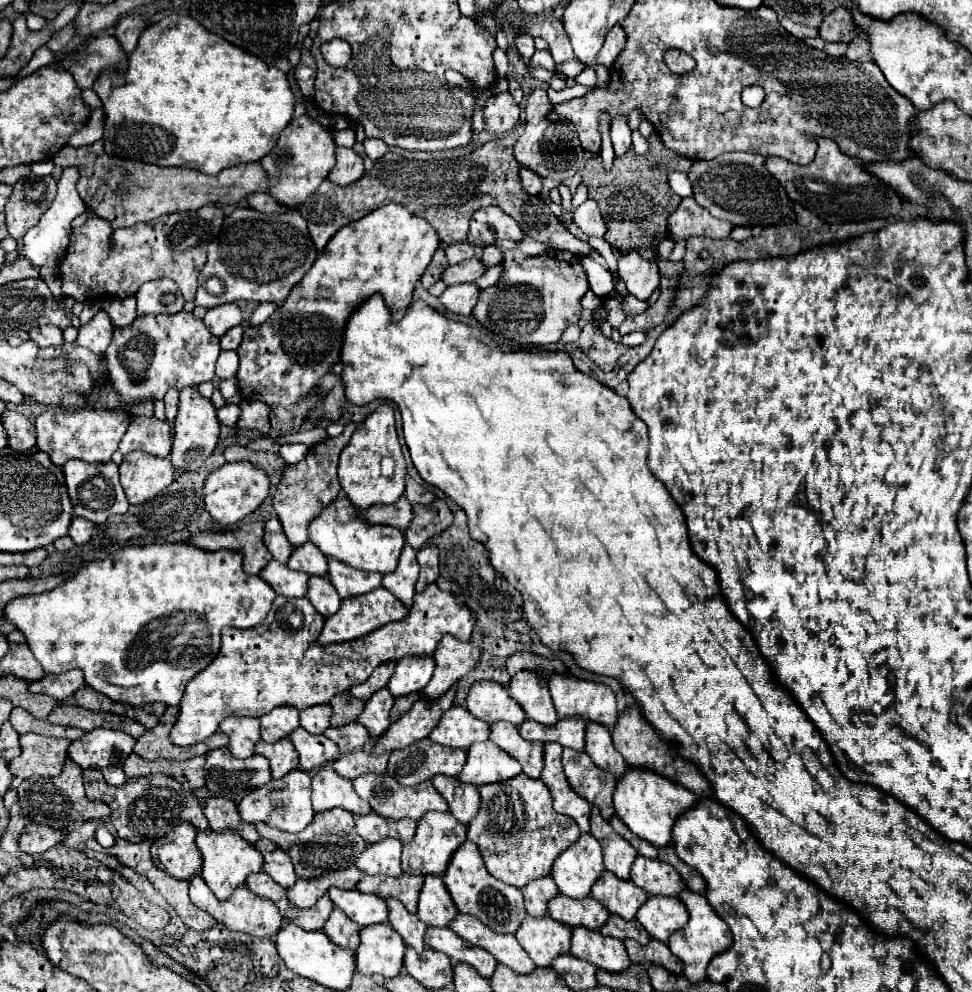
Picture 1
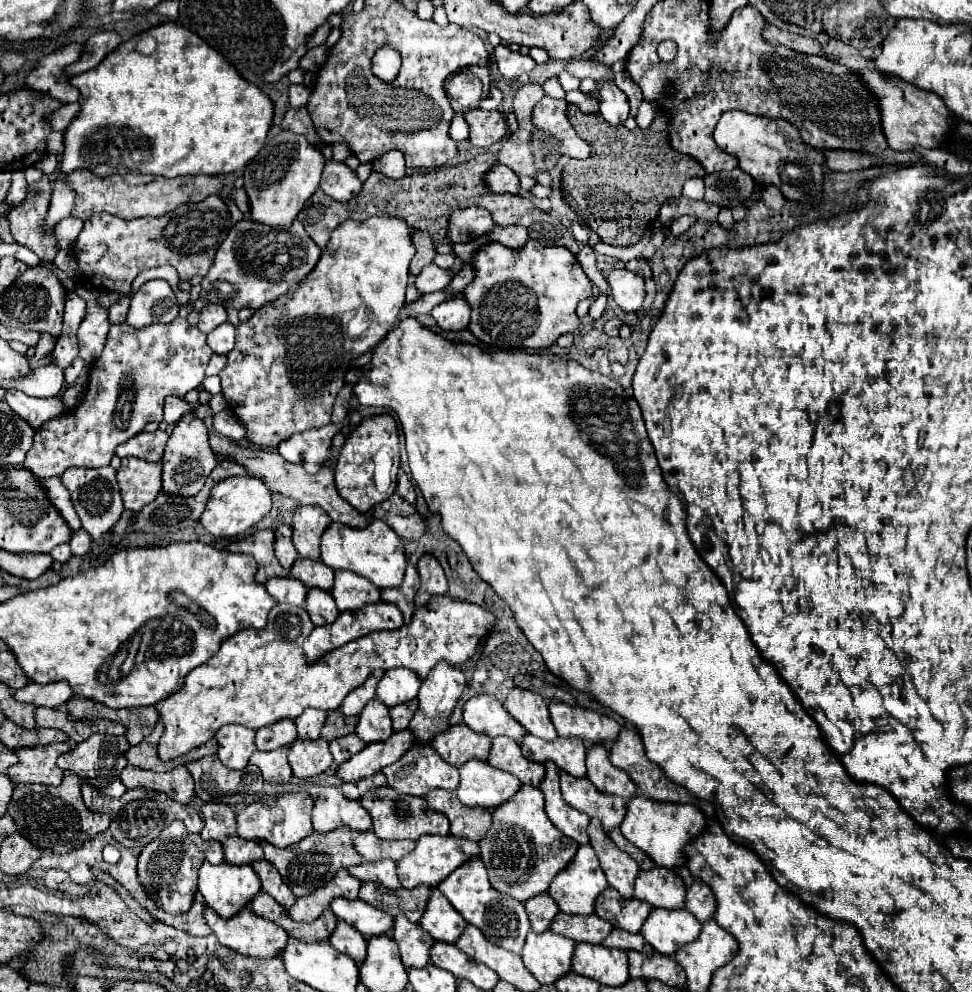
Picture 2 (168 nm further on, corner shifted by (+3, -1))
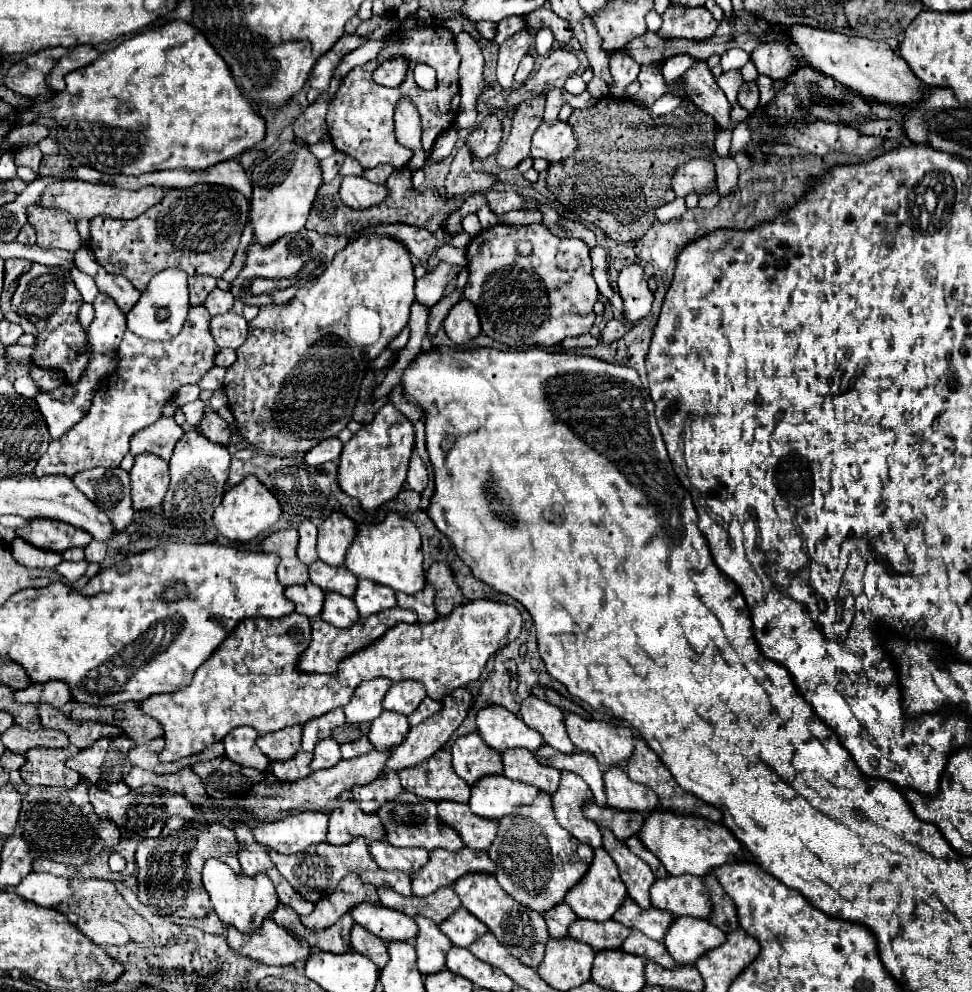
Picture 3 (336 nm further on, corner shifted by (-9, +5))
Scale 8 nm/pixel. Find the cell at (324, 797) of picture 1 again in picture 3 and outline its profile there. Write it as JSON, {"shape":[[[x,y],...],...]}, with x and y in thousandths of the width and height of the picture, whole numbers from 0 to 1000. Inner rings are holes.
{"shape":[[[352,806],[340,819],[337,849],[356,851],[362,845],[372,843],[379,849],[395,845],[395,833],[387,821],[374,821],[366,806]]]}

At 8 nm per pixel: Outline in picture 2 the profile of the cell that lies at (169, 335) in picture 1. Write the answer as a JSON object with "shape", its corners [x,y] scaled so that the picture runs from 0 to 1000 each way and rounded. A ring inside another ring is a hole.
{"shape":[[[185,319],[175,327],[156,327],[144,333],[134,331],[130,325],[115,327],[107,355],[95,367],[84,407],[68,419],[51,423],[43,433],[37,435],[33,456],[29,456],[25,470],[29,470],[29,474],[39,482],[64,480],[70,472],[111,470],[121,448],[144,438],[152,425],[167,425],[167,409],[173,399],[187,401],[193,393],[200,393],[208,387],[216,359],[218,353],[212,347],[212,339],[204,333],[204,329],[195,329],[193,323]]]}

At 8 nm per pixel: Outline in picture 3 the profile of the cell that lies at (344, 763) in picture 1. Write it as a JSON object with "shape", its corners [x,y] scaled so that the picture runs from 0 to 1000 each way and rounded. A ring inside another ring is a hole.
{"shape":[[[405,776],[397,778],[395,782],[387,784],[385,788],[381,788],[377,792],[362,794],[362,802],[370,808],[370,815],[374,819],[387,819],[395,808],[407,806],[412,798],[414,798],[412,784]]]}

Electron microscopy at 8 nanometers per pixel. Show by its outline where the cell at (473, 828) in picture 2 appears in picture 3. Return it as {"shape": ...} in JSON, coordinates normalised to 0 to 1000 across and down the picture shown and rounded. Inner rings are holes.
{"shape":[[[455,806],[451,808],[451,823],[457,831],[465,833],[473,841],[475,849],[486,857],[502,857],[512,839],[510,827],[500,827],[486,821],[481,810]]]}

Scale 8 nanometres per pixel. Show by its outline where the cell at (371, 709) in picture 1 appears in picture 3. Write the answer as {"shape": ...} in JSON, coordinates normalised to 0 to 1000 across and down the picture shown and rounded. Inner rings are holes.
{"shape":[[[395,716],[381,732],[379,744],[385,750],[387,756],[397,756],[397,754],[405,754],[409,752],[418,740],[420,740],[422,732],[418,722],[407,720],[407,718],[399,718]]]}

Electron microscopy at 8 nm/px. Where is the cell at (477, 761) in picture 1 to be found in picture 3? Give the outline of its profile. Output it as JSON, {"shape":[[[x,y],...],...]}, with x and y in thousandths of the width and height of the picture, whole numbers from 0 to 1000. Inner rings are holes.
{"shape":[[[504,780],[486,790],[481,810],[488,821],[502,827],[514,827],[516,823],[527,821],[531,813],[547,808],[551,800],[553,796],[545,790],[523,786],[519,780]]]}

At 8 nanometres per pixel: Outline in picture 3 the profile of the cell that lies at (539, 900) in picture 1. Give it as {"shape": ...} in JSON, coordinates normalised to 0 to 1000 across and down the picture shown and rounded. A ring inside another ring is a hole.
{"shape":[[[576,909],[572,913],[568,913],[566,917],[560,919],[562,931],[564,931],[564,940],[568,946],[578,946],[584,942],[584,933],[593,927],[593,921],[588,919],[588,915],[582,909]]]}

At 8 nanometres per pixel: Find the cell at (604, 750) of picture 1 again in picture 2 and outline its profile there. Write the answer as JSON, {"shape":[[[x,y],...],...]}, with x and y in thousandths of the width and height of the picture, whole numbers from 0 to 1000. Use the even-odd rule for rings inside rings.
{"shape":[[[611,752],[605,756],[603,764],[605,772],[605,786],[626,802],[638,802],[642,806],[648,806],[656,800],[654,790],[646,784],[644,778],[638,778],[634,772],[630,772],[626,764],[626,756],[619,752]]]}

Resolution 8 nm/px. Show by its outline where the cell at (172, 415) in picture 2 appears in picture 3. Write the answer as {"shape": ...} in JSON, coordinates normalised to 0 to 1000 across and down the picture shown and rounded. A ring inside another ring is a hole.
{"shape":[[[187,389],[187,391],[181,395],[179,405],[181,405],[181,409],[189,409],[189,407],[193,407],[193,405],[204,403],[204,397],[206,397],[206,391],[204,391],[204,389]]]}

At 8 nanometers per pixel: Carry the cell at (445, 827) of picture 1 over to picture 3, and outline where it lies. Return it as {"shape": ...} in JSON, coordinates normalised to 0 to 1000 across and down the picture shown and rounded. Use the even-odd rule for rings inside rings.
{"shape":[[[477,853],[471,859],[444,857],[438,873],[424,881],[424,899],[426,903],[440,903],[449,895],[465,893],[473,883],[481,879],[510,879],[510,871],[504,867],[502,859],[486,857]]]}

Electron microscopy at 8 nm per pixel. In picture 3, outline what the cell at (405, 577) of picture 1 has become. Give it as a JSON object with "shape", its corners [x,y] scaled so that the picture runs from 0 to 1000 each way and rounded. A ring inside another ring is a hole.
{"shape":[[[438,589],[436,595],[420,601],[420,599],[407,599],[409,611],[412,613],[420,613],[426,615],[430,619],[430,627],[432,629],[440,629],[444,625],[449,625],[449,615],[447,615],[447,591]]]}

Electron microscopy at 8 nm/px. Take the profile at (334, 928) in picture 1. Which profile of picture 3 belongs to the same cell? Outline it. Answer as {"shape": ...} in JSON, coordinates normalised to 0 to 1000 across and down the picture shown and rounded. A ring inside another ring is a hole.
{"shape":[[[370,931],[362,933],[362,946],[360,946],[360,956],[379,964],[389,976],[395,976],[399,970],[399,958],[397,958],[397,950],[389,944],[383,944],[383,940],[379,940],[377,935],[372,935]]]}

